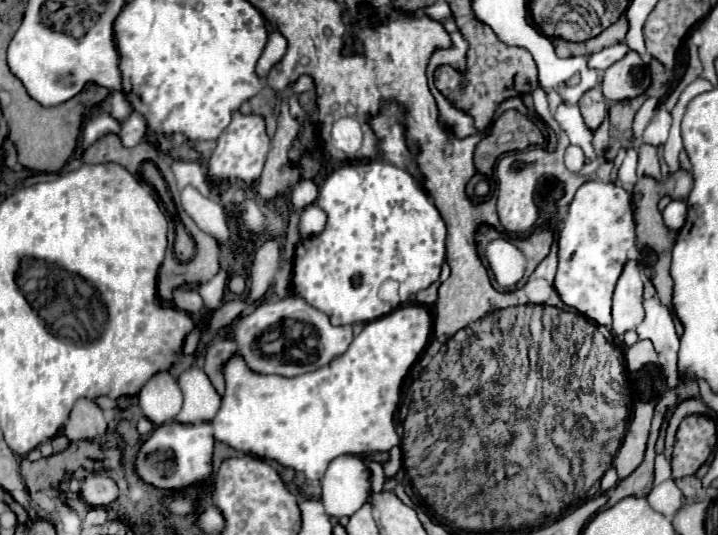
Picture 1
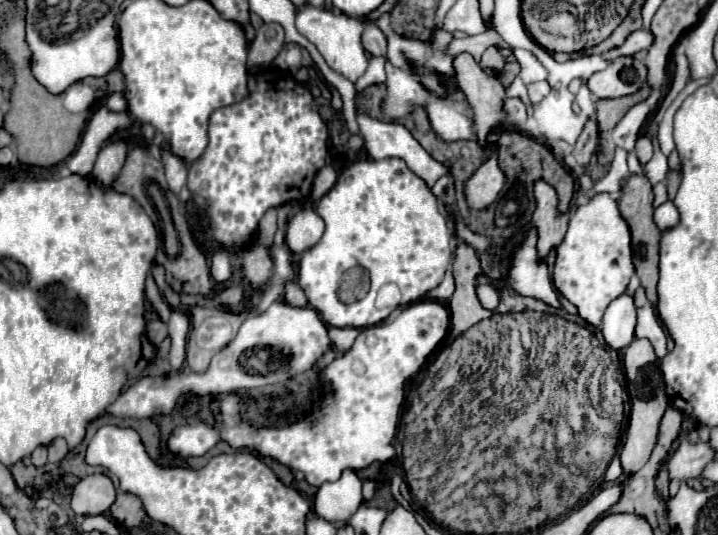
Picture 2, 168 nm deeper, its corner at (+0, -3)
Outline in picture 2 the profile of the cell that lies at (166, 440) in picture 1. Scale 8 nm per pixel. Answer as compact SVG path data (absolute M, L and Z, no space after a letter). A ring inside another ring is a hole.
M195 422L175 428L169 436L167 448L177 458L187 458L187 456L201 456L209 452L217 442L219 442L219 434L213 426L205 422Z

